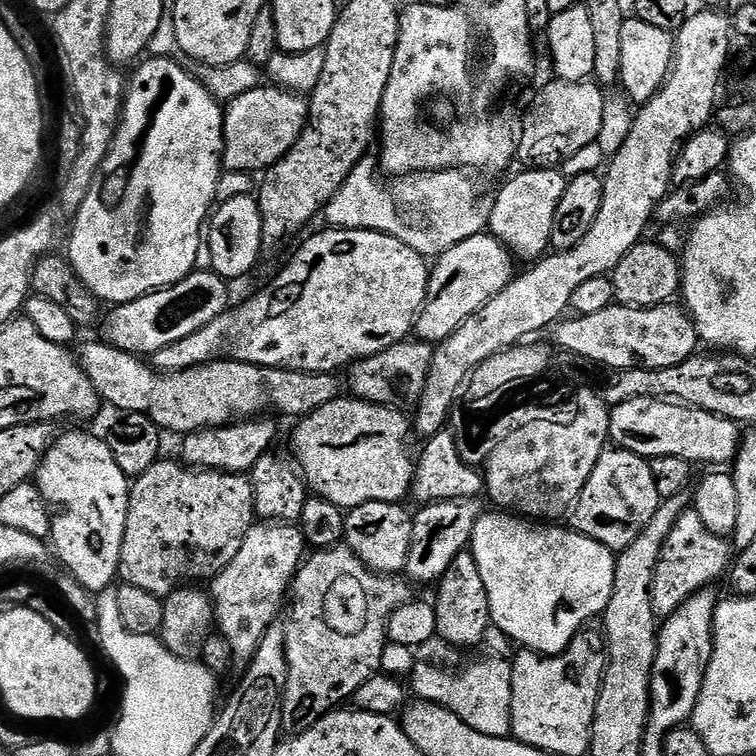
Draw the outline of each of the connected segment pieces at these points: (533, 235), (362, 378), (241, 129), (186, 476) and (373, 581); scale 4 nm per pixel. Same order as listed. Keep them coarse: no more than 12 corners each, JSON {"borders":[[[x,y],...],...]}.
{"borders":[[[520,170],[495,193],[488,228],[517,261],[549,251],[568,185]],[[409,338],[346,369],[357,400],[415,405],[433,345]],[[257,86],[227,101],[222,164],[260,174],[298,142],[308,100]],[[161,458],[131,481],[119,579],[211,581],[256,519],[247,475]],[[346,546],[290,589],[280,727],[305,732],[381,671],[407,579]]]}

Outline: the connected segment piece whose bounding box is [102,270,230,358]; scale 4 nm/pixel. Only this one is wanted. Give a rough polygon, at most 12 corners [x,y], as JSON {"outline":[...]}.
{"outline":[[193,270],[115,305],[103,339],[141,358],[228,311],[229,281]]}

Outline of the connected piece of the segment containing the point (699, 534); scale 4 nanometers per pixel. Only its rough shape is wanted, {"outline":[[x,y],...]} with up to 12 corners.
{"outline":[[695,510],[681,514],[652,583],[657,617],[705,591],[734,548]]}

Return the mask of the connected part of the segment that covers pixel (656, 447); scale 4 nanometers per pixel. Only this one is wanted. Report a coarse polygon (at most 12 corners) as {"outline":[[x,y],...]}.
{"outline":[[658,398],[609,411],[617,448],[728,466],[737,421]]}

